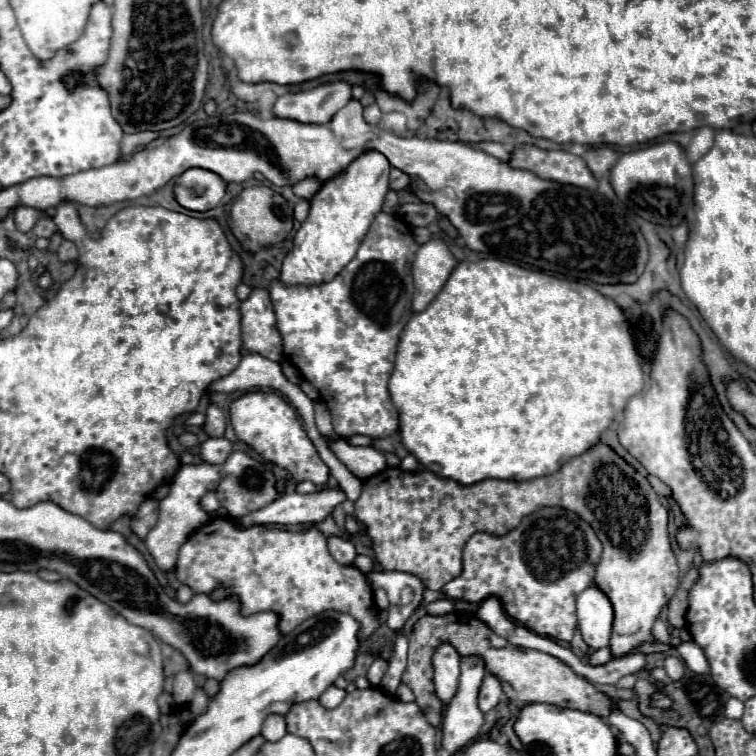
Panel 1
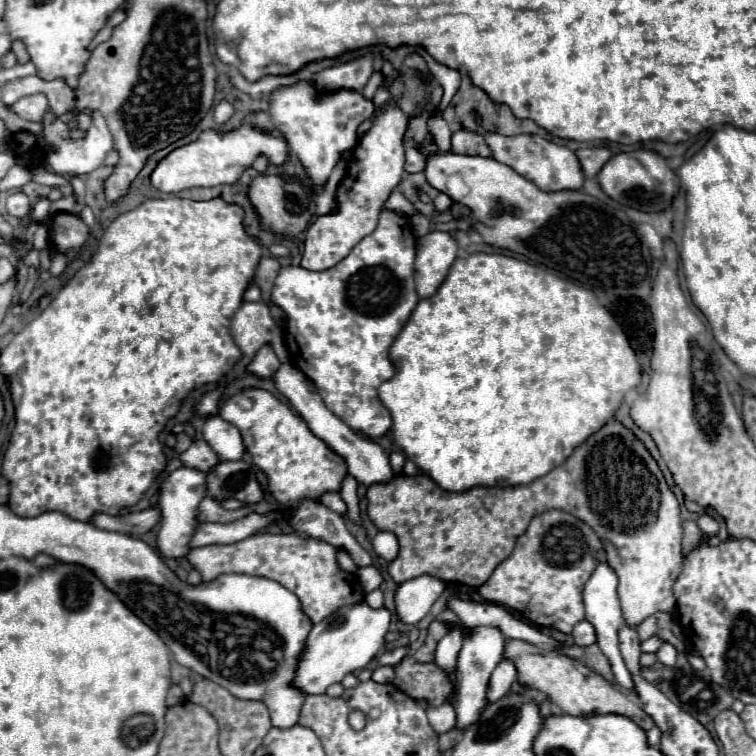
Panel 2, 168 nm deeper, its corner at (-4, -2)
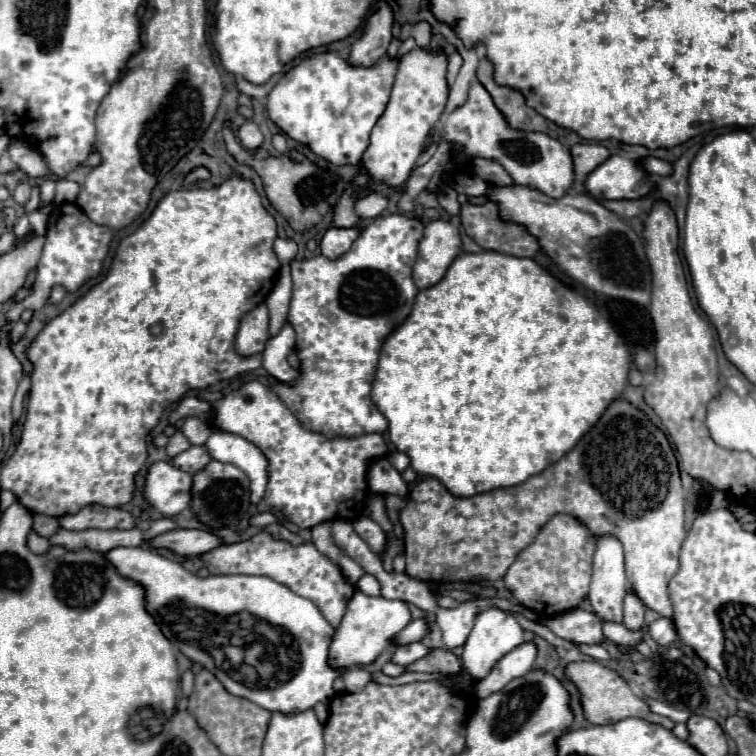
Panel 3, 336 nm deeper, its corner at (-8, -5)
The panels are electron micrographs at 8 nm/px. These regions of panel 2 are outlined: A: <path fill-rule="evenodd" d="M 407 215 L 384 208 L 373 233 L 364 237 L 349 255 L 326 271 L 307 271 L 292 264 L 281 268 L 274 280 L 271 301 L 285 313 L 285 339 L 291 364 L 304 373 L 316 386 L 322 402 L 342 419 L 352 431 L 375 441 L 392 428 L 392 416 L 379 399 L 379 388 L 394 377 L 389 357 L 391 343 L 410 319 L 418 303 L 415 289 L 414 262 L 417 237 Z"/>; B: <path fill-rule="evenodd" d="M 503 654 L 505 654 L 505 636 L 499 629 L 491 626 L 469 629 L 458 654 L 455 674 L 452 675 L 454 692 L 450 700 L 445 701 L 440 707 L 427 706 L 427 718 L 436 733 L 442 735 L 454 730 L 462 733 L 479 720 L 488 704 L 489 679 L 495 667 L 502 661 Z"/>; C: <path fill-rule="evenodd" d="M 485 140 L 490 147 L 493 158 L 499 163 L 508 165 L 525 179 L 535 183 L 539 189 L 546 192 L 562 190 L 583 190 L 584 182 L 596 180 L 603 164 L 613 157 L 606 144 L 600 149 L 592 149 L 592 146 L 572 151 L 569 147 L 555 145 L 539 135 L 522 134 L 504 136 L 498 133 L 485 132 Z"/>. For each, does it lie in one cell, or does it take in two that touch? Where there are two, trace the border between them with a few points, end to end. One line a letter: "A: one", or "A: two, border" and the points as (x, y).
A: one
B: two, border (450, 700), (455, 712), (454, 729)
C: two, border (575, 152), (582, 173), (588, 179)

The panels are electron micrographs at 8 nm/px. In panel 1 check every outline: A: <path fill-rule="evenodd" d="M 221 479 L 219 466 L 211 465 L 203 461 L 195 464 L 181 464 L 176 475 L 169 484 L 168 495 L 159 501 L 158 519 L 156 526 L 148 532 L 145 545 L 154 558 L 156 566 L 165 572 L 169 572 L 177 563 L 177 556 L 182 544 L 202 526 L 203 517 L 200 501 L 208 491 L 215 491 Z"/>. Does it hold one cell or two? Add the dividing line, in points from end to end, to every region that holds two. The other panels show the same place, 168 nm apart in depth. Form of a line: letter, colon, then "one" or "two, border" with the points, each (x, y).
A: one

